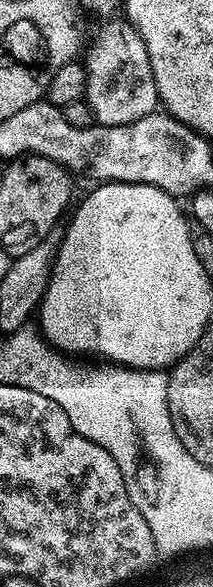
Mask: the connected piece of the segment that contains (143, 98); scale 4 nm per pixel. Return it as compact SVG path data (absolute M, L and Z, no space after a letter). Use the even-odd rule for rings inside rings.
M128 21L113 22L102 32L95 46L84 55L87 72L88 102L94 119L103 126L131 124L143 120L143 116L158 109L159 99L155 88L155 76L151 72L151 60L139 32Z

